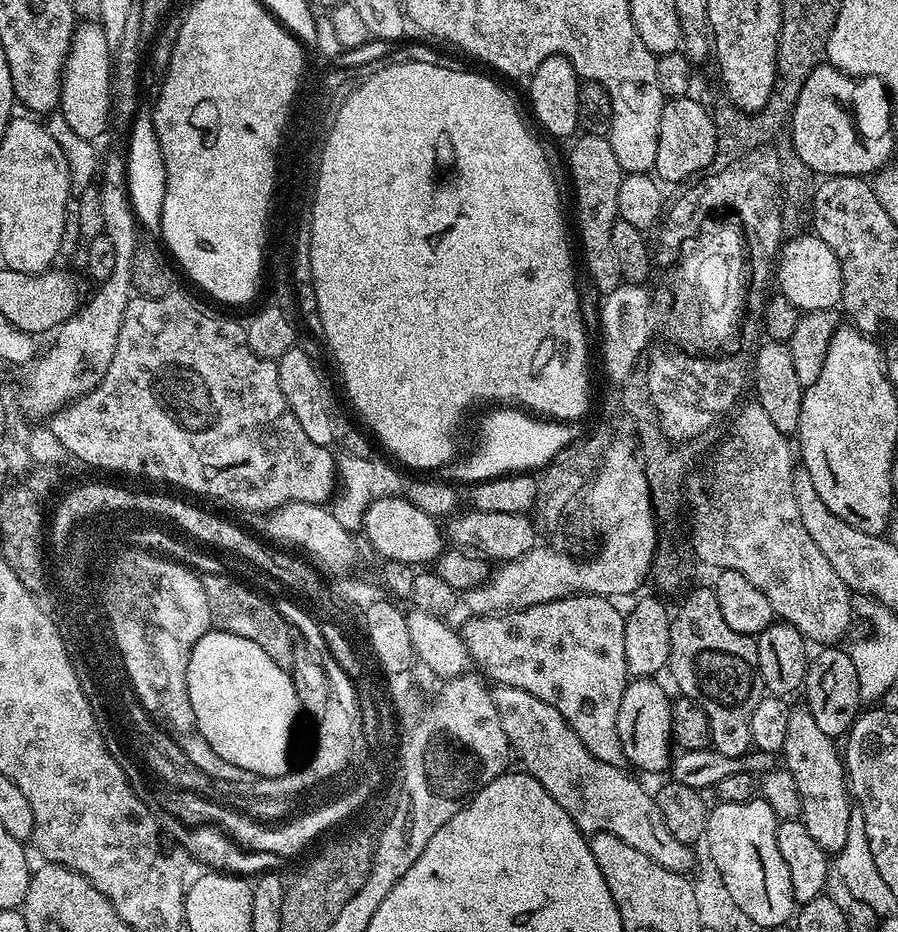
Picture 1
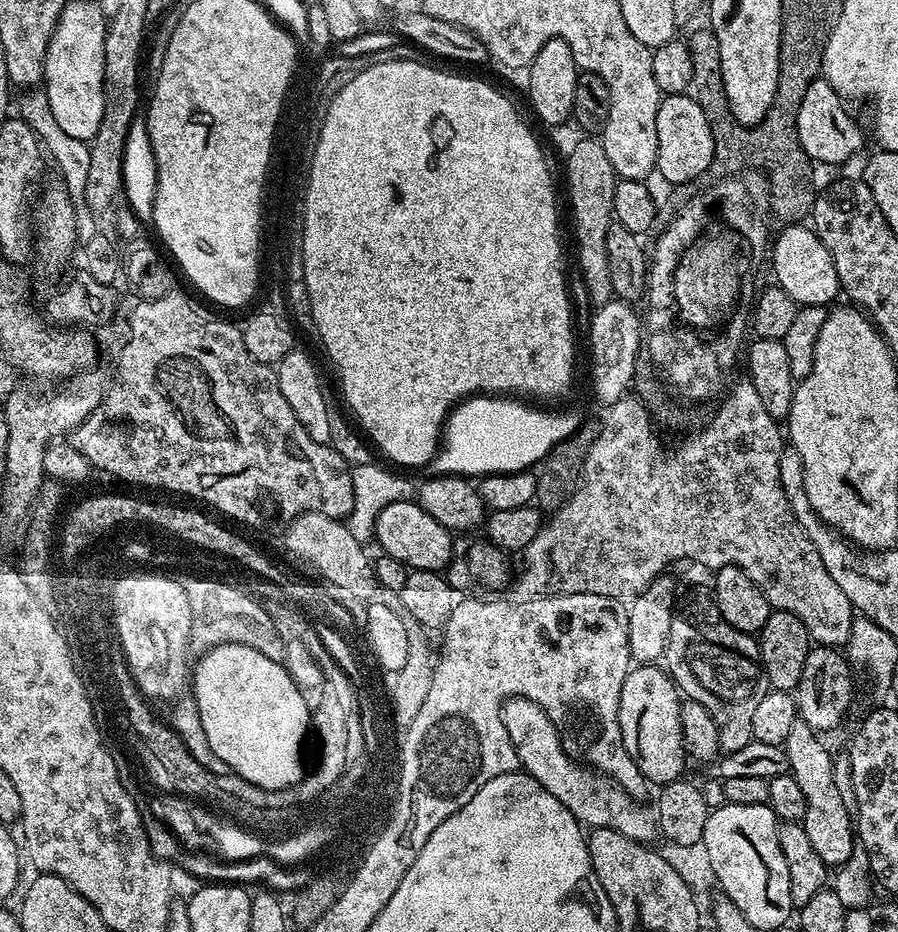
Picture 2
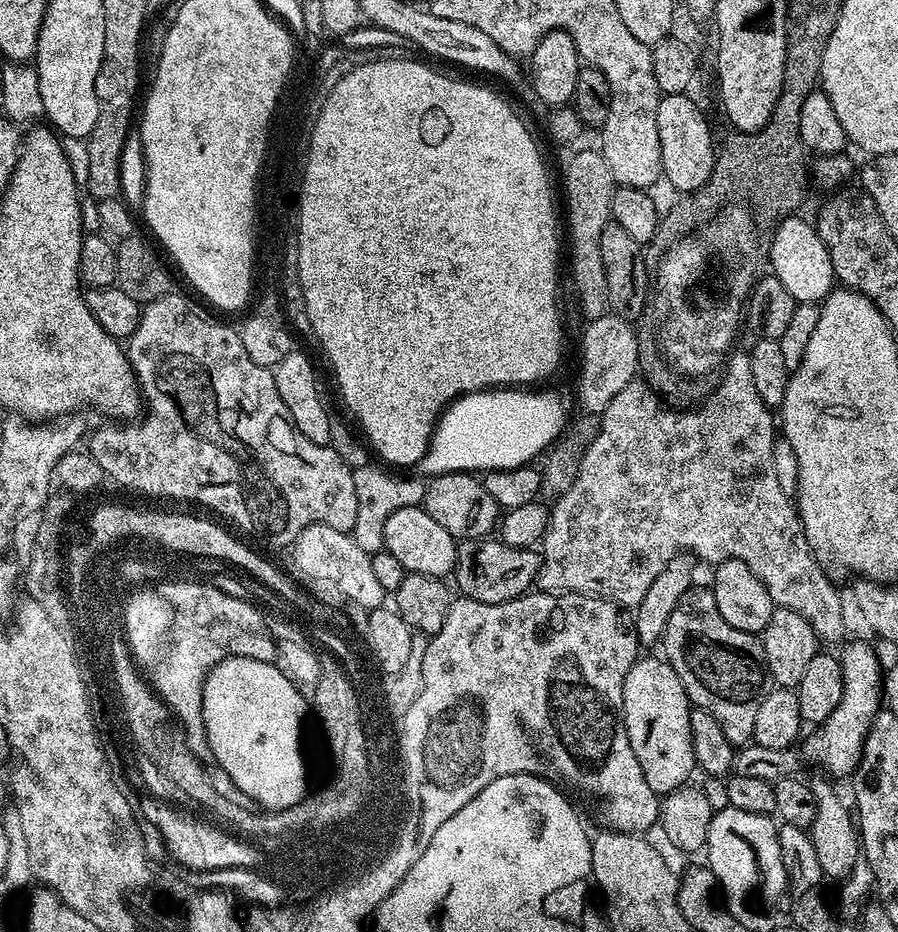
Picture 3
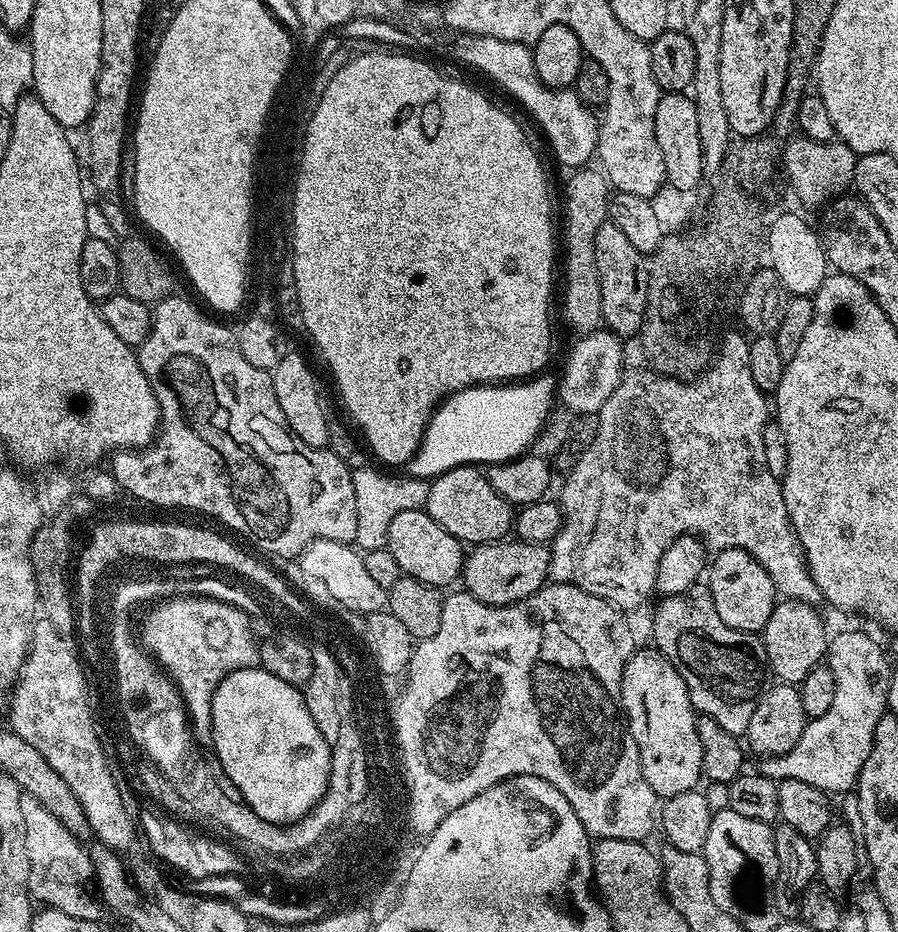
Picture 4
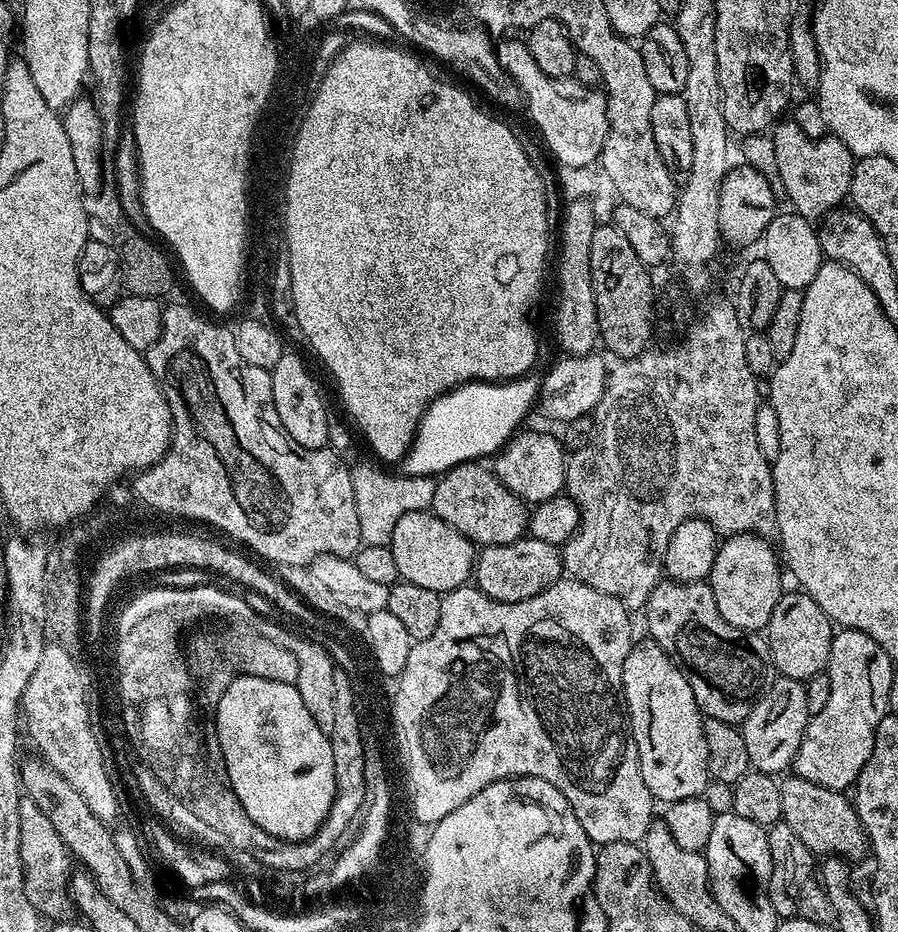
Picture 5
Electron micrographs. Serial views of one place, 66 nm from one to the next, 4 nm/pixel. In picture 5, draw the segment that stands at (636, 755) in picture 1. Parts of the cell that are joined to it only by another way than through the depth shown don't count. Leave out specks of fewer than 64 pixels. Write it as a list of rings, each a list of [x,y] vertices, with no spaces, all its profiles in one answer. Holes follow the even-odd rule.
[[[651,638],[633,643],[630,654],[622,670],[622,700],[626,705],[626,716],[630,721],[630,735],[638,746],[638,758],[642,770],[642,782],[646,782],[646,790],[650,790],[653,801],[667,806],[674,802],[682,802],[682,798],[703,796],[710,781],[708,775],[708,751],[706,750],[706,734],[704,733],[705,717],[698,702],[694,698],[694,690],[690,690],[690,682],[678,670],[678,666]]]

